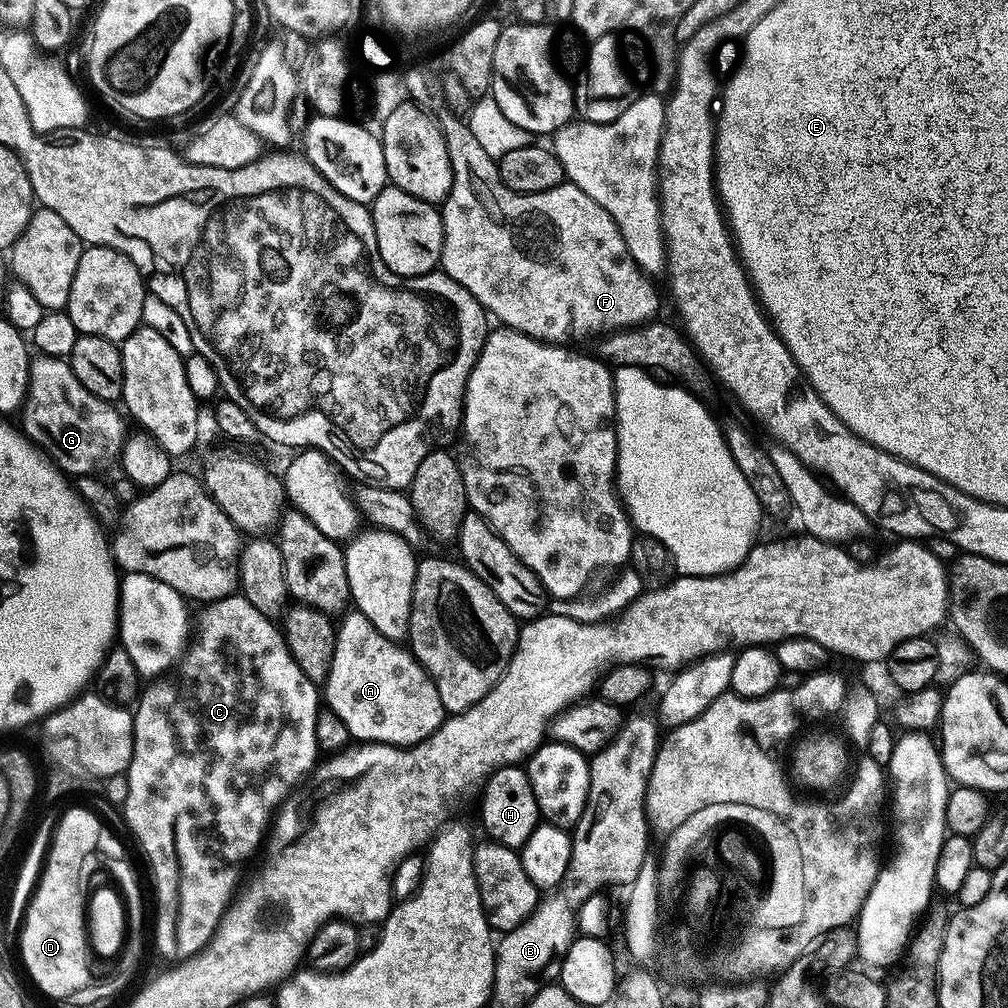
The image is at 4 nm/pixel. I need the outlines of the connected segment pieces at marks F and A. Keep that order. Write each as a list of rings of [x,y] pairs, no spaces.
[[[447,110],[441,111],[441,113],[438,116],[438,123],[444,131],[452,162],[452,189],[442,202],[444,241],[442,242],[439,267],[450,278],[454,278],[454,282],[458,282],[458,286],[466,289],[484,307],[484,311],[488,313],[489,317],[496,319],[497,316],[503,327],[513,328],[516,332],[526,334],[530,338],[543,340],[557,346],[564,346],[572,342],[568,340],[588,340],[591,336],[600,338],[605,334],[626,328],[635,328],[641,324],[649,323],[655,317],[652,315],[655,314],[656,307],[660,304],[660,296],[656,293],[655,286],[648,281],[651,279],[636,265],[634,258],[630,258],[630,250],[626,250],[626,242],[622,242],[622,234],[618,230],[614,218],[610,218],[610,214],[606,214],[606,210],[602,210],[602,206],[598,206],[598,202],[594,202],[594,198],[590,198],[590,194],[578,190],[578,186],[574,186],[571,182],[565,182],[541,192],[510,190],[510,186],[506,186],[506,182],[500,177],[499,163],[482,148],[478,138],[474,138],[467,123],[461,117],[455,116],[454,113]]]
[[[355,610],[349,611],[347,615],[339,621],[336,630],[336,645],[334,646],[334,658],[330,666],[330,674],[322,685],[322,700],[330,711],[334,714],[338,714],[338,718],[342,718],[342,722],[346,722],[346,730],[348,731],[349,737],[356,742],[392,744],[396,748],[410,748],[413,744],[422,742],[430,734],[434,734],[438,731],[446,719],[446,713],[442,706],[442,698],[438,698],[438,686],[434,686],[434,682],[428,676],[428,671],[416,661],[415,656],[412,655],[407,647],[401,646],[397,641],[386,638],[382,634],[378,634],[378,630],[374,630],[374,622],[370,622],[370,618],[366,618],[362,613]]]

